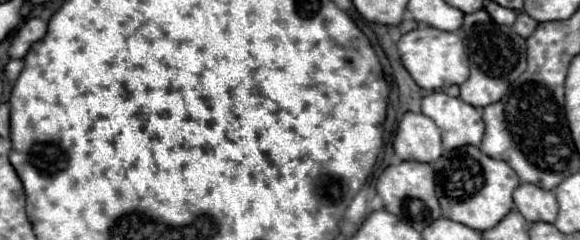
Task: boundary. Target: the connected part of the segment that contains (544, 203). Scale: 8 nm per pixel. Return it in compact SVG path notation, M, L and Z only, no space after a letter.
M521 183L513 193L513 201L517 211L529 223L535 223L535 221L553 223L557 217L557 201L553 191L539 189L539 185Z

